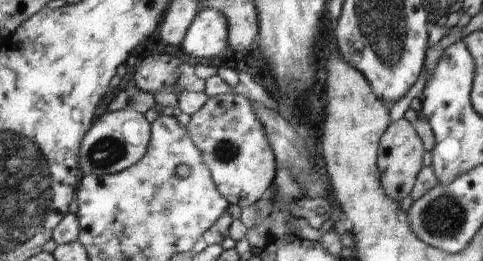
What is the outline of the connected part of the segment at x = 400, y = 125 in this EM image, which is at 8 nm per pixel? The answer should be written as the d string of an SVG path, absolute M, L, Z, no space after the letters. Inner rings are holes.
M405 117L391 123L387 127L387 136L383 136L383 148L378 148L379 168L383 168L383 188L391 192L391 200L403 202L409 192L413 192L413 184L418 180L419 170L423 168L423 143L417 128Z

